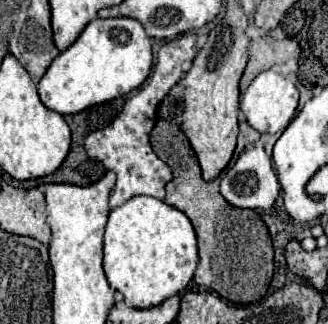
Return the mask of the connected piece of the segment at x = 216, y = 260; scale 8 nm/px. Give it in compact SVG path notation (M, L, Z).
M158 120L150 134L152 148L160 160L164 160L172 172L174 180L166 188L164 202L182 210L198 236L200 262L194 274L194 282L200 288L220 294L224 300L246 306L258 302L266 296L274 275L274 249L266 224L256 210L232 208L218 192L218 180L206 182L200 176L200 164L196 154L184 136L184 132L168 122Z

